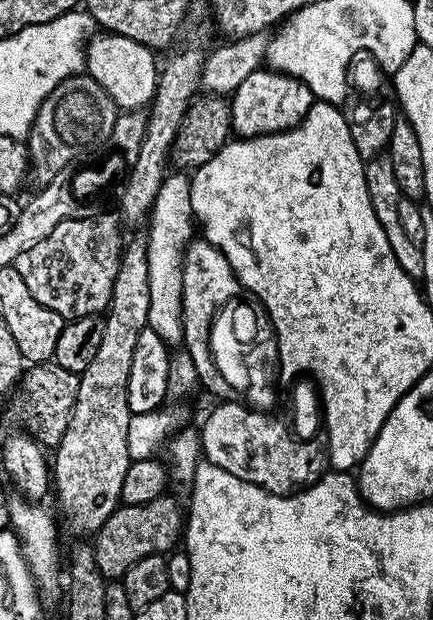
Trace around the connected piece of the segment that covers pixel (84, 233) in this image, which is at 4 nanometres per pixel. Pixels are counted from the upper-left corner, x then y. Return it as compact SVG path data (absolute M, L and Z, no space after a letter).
M101 213L94 217L67 219L29 251L23 251L16 259L18 273L26 281L26 289L46 309L54 309L65 321L100 315L109 310L115 278L118 277L121 252L126 235L120 232L122 219L119 214Z

